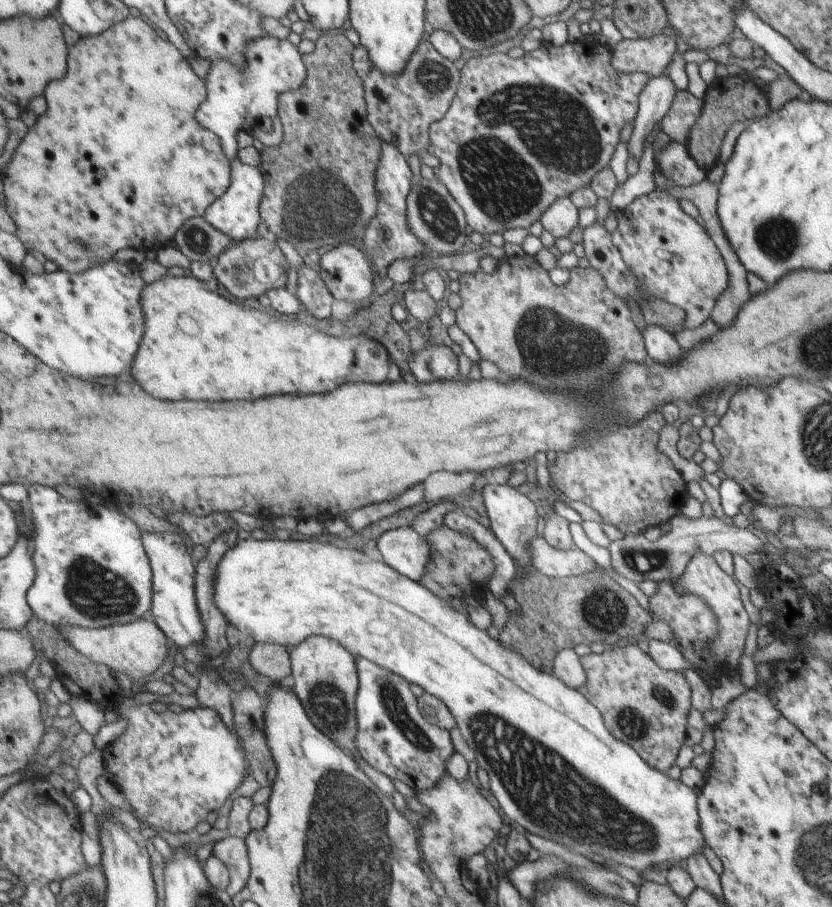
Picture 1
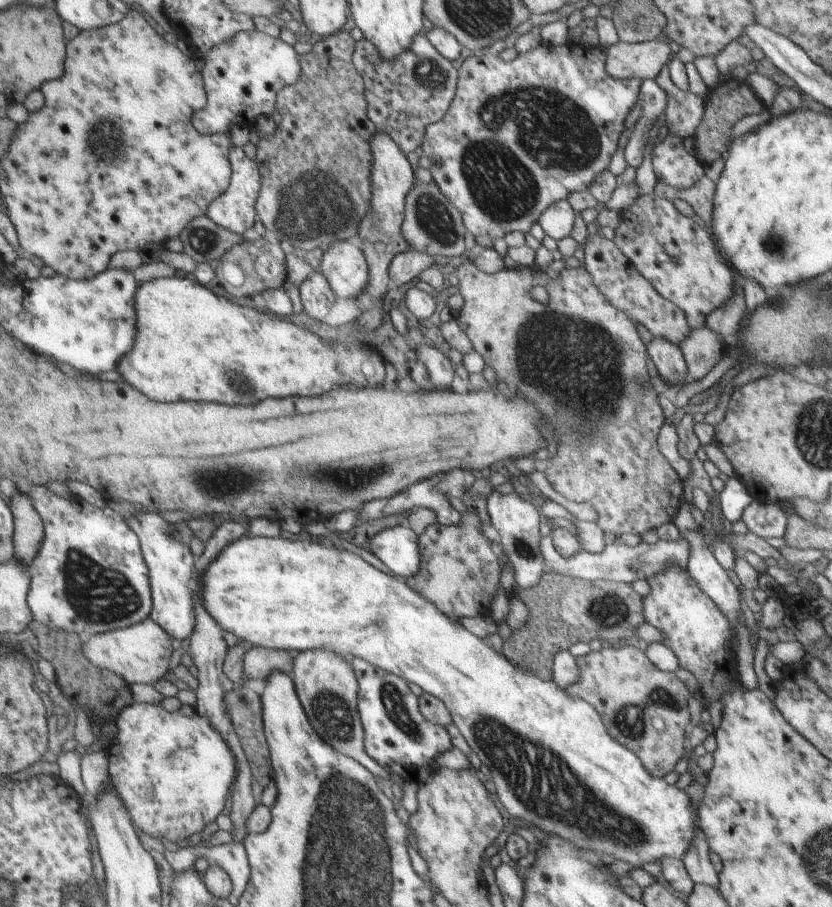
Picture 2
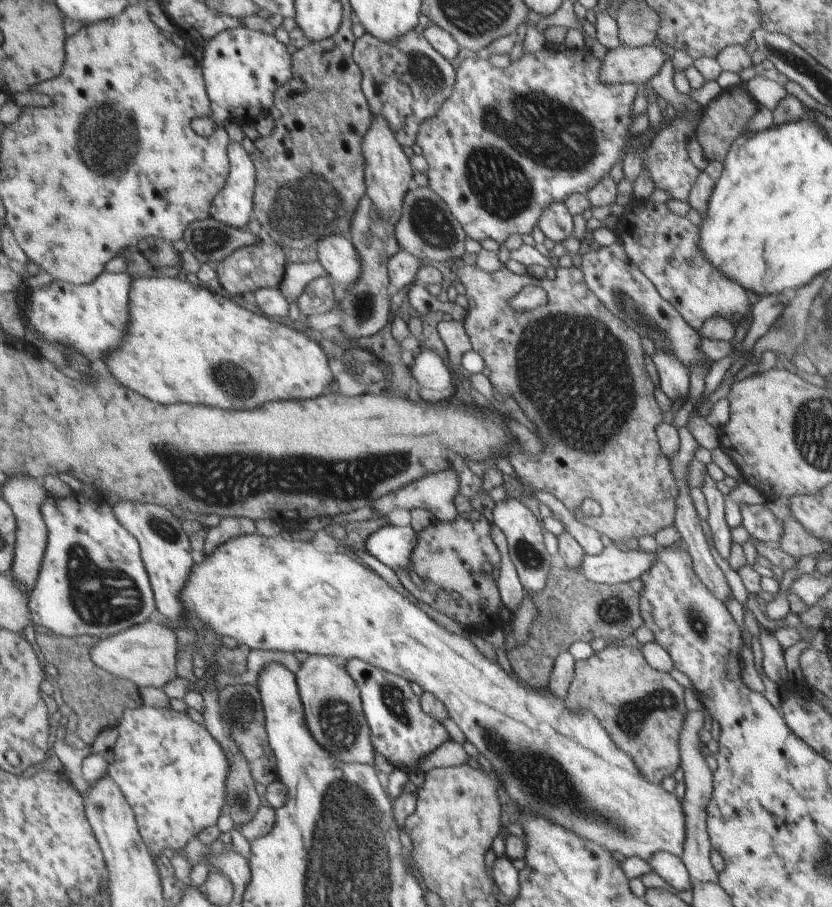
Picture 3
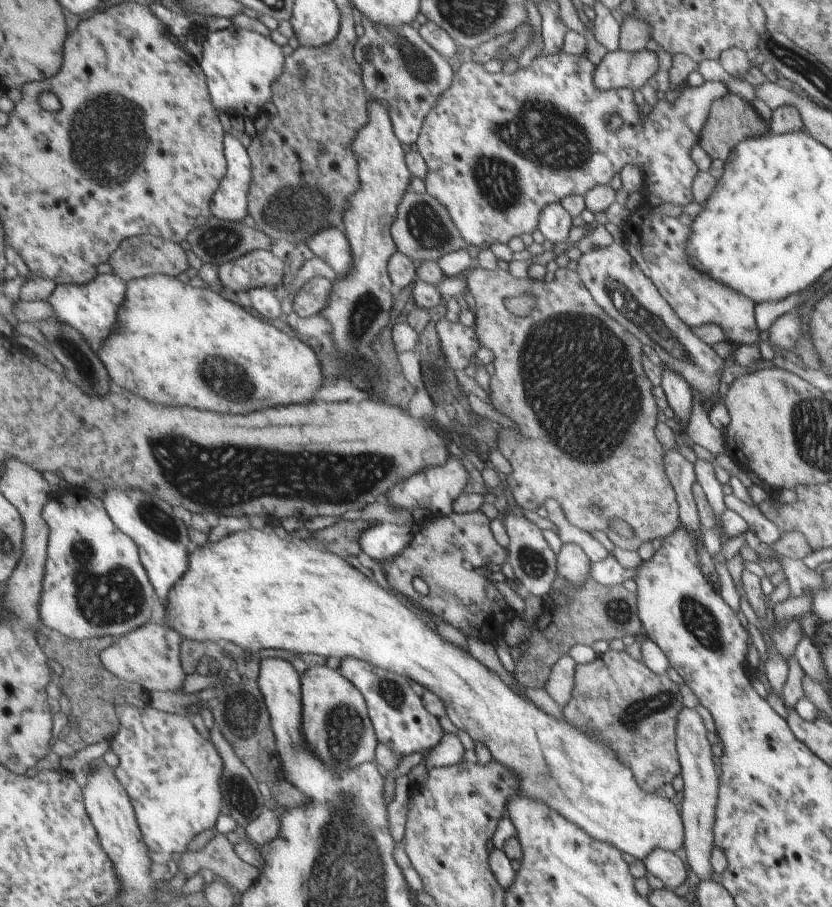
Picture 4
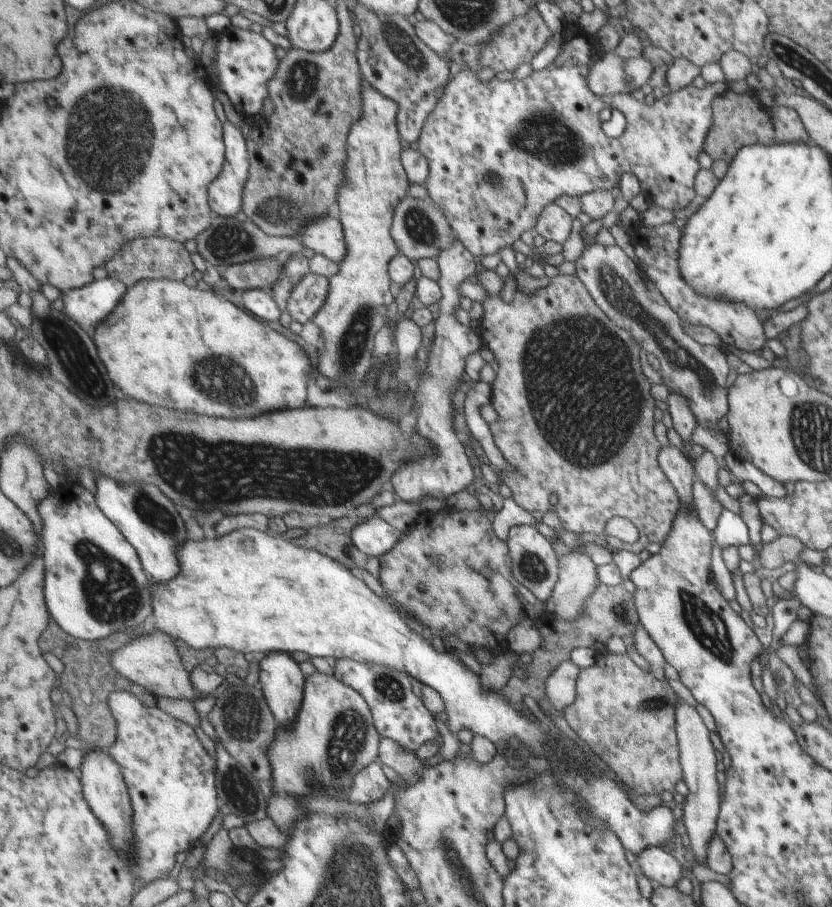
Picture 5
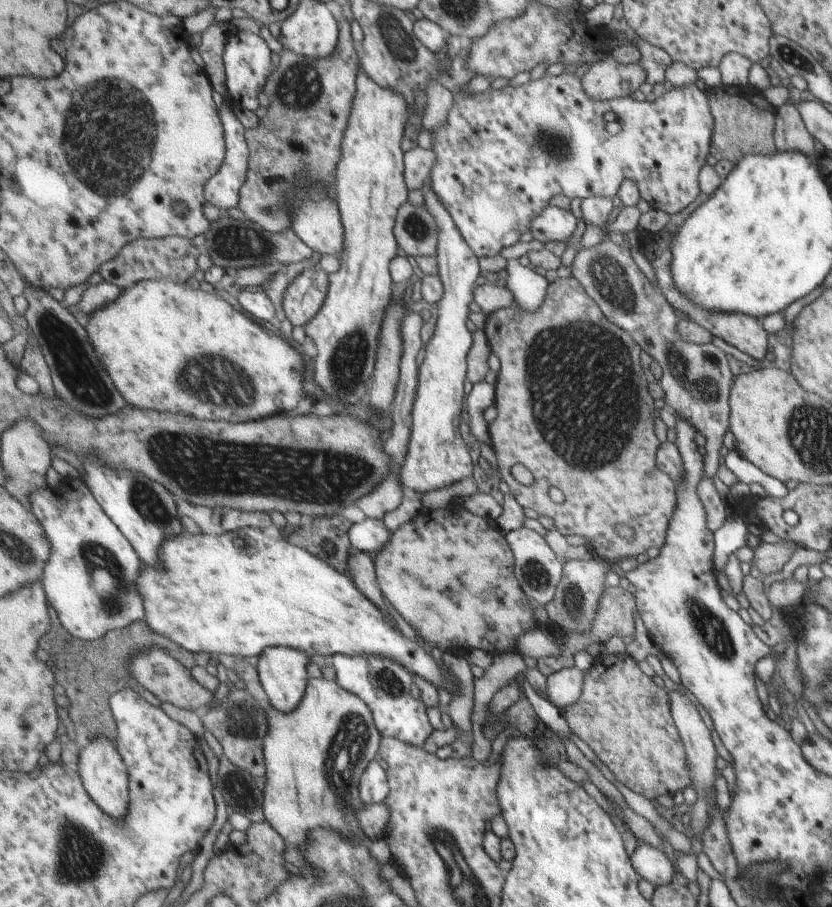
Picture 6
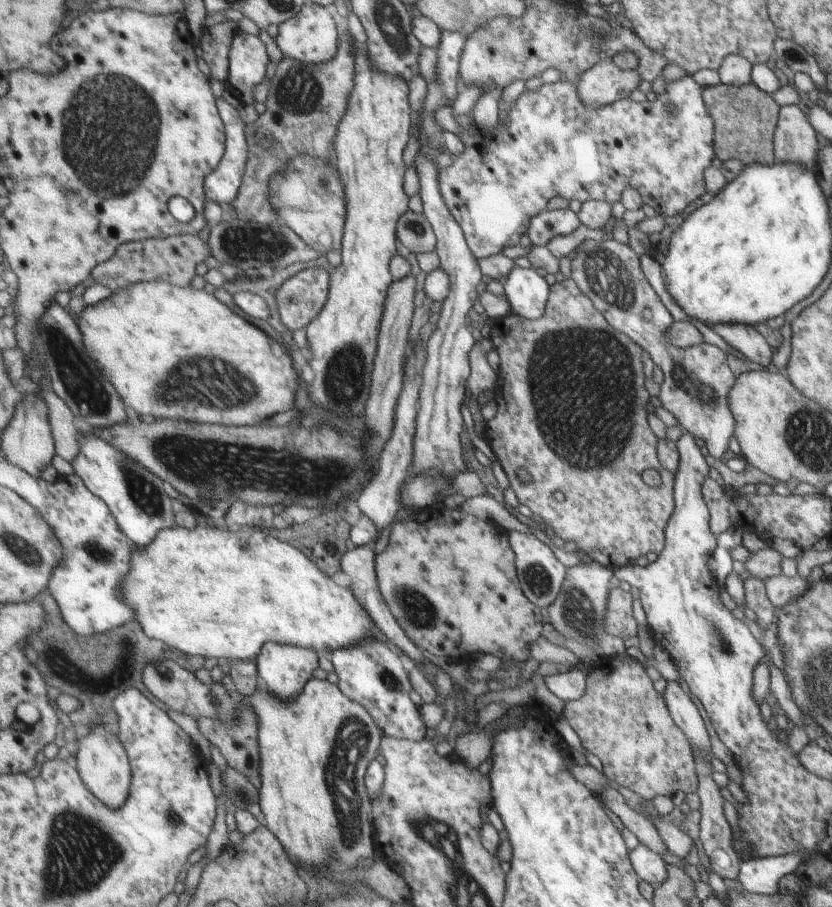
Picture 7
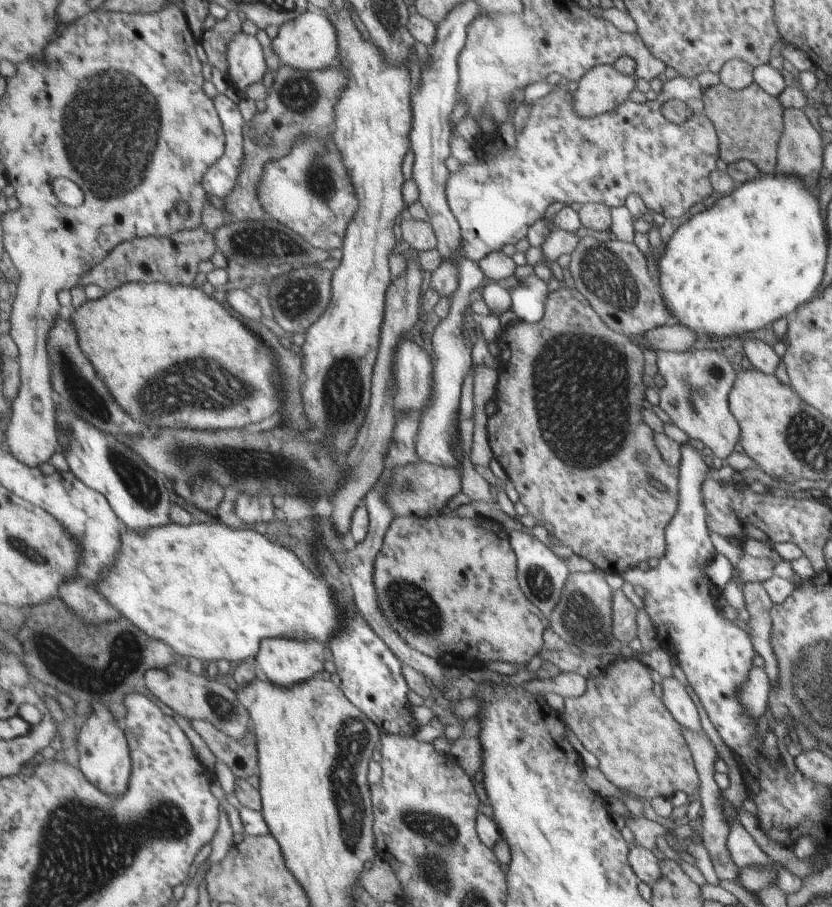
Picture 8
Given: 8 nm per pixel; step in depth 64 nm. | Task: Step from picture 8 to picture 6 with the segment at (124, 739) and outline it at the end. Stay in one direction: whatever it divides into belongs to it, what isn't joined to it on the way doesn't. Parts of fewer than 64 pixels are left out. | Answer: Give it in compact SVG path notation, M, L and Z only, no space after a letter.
M96 736L91 742L81 745L78 754L76 767L80 772L84 787L91 795L91 800L107 816L125 820L130 804L129 770L124 757L117 750L115 740L109 740L107 736Z

